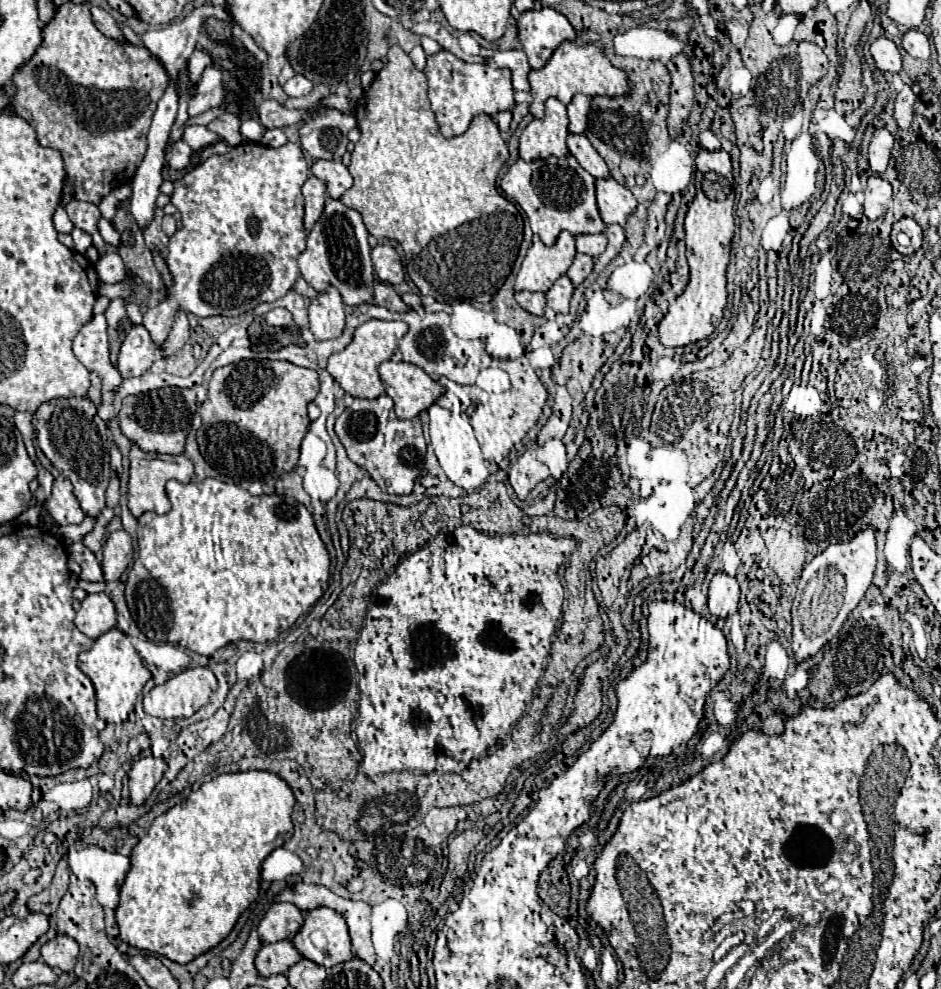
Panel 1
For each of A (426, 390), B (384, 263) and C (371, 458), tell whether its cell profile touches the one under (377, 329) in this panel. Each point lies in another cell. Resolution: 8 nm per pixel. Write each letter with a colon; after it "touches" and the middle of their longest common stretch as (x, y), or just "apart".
A: touches (380, 376)
B: apart
C: touches (370, 398)

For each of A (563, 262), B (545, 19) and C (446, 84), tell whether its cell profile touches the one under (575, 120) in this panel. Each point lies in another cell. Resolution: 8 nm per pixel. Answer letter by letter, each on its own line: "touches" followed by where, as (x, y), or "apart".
A: apart
B: apart
C: apart

